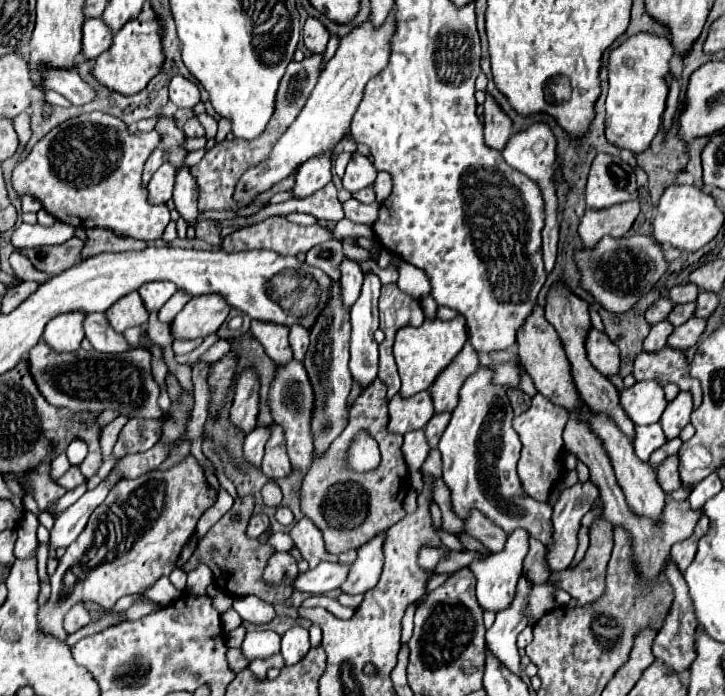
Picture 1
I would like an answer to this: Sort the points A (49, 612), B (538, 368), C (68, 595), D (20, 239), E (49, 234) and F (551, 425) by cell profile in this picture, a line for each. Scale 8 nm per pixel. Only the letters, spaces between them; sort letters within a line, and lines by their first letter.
A C
B
D E
F

